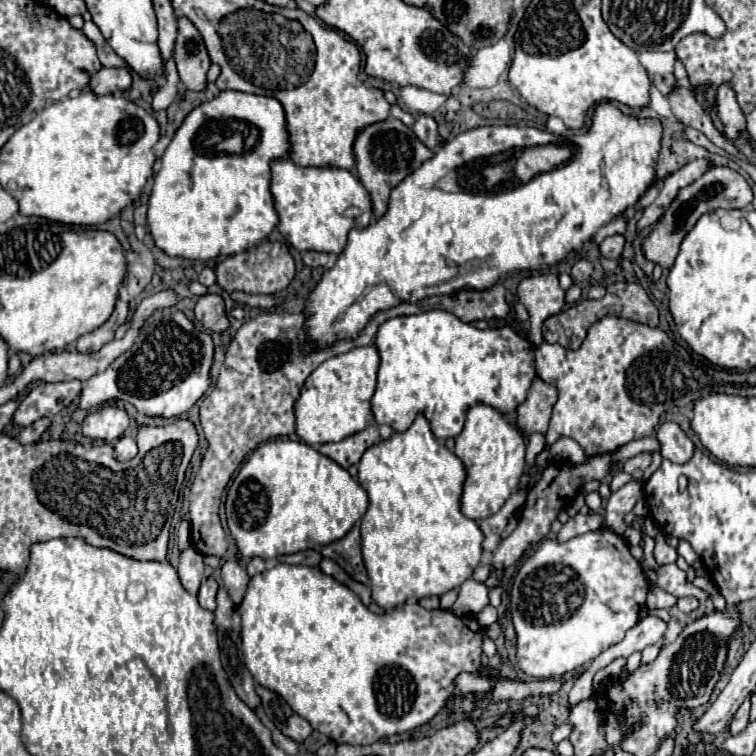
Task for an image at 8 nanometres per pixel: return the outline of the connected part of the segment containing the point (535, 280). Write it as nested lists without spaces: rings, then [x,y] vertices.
[[[556,274],[528,276],[518,286],[518,300],[526,306],[530,314],[530,342],[534,346],[542,344],[542,324],[552,314],[564,308],[564,290],[558,284]]]

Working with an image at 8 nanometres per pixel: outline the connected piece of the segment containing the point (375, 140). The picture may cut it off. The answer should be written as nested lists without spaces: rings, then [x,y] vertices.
[[[388,118],[384,122],[372,124],[366,130],[362,130],[354,142],[354,156],[356,156],[356,172],[364,188],[368,190],[372,198],[372,208],[374,208],[374,218],[380,220],[386,210],[388,210],[388,198],[390,192],[408,176],[412,170],[420,168],[420,162],[432,158],[432,150],[424,146],[416,134],[404,126],[396,118]]]

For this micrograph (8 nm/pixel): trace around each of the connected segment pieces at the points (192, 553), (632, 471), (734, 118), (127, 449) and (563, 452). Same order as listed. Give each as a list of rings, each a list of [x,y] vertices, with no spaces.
[[[186,548],[180,554],[180,564],[178,564],[178,576],[182,586],[190,592],[196,594],[200,588],[200,580],[202,580],[202,572],[204,572],[204,562],[202,562],[202,554],[196,552],[194,548]]]
[[[644,452],[644,454],[638,454],[638,456],[634,456],[634,458],[630,458],[630,460],[626,460],[624,464],[622,464],[622,470],[624,472],[628,472],[634,480],[642,480],[642,474],[644,474],[644,470],[650,466],[650,454],[648,452]]]
[[[720,86],[718,96],[716,96],[716,114],[724,126],[724,132],[728,138],[740,136],[740,132],[746,128],[746,118],[736,102],[736,96],[730,86]]]
[[[122,436],[116,444],[114,444],[114,458],[118,462],[126,462],[130,458],[134,458],[138,454],[138,446],[136,440],[130,436]]]
[[[560,438],[556,444],[552,444],[550,448],[550,454],[558,460],[562,460],[562,462],[570,462],[570,464],[584,464],[584,462],[588,462],[588,458],[586,458],[586,454],[584,454],[584,450],[578,446],[578,442],[576,440],[572,440],[572,438]]]

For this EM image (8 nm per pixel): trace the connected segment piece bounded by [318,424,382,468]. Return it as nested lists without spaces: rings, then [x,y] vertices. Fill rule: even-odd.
[[[370,424],[368,428],[364,428],[362,432],[342,440],[342,442],[332,442],[332,444],[322,444],[318,450],[332,458],[334,462],[338,462],[342,468],[350,468],[352,464],[358,464],[362,454],[374,446],[374,444],[380,444],[382,442],[382,436],[378,432],[378,426]]]

